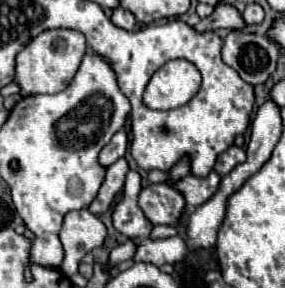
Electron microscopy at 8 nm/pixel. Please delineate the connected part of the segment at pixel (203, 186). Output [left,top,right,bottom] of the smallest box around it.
[172,171,220,207]

